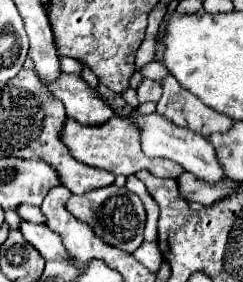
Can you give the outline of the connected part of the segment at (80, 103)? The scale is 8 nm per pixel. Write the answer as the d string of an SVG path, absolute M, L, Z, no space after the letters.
M62 74L62 78L58 78L54 84L46 84L46 88L64 102L68 118L84 126L102 126L108 122L108 118L114 116L100 94L78 76Z

